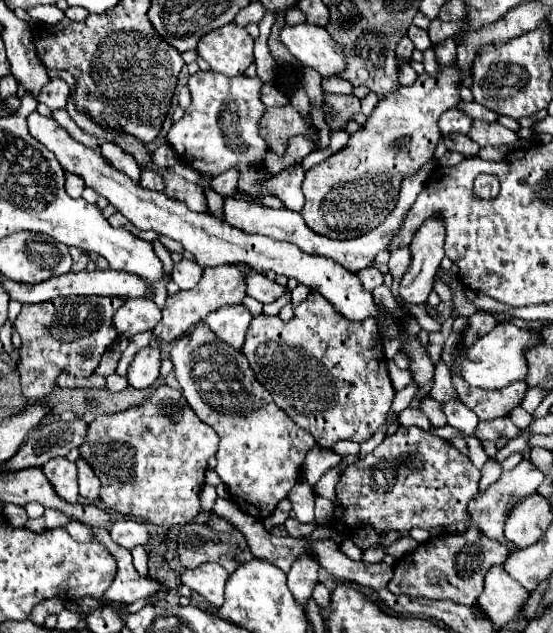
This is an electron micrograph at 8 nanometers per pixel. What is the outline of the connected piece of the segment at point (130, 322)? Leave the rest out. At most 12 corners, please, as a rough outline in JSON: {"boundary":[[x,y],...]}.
{"boundary":[[149,297],[127,299],[113,315],[121,337],[153,331],[161,309]]}

